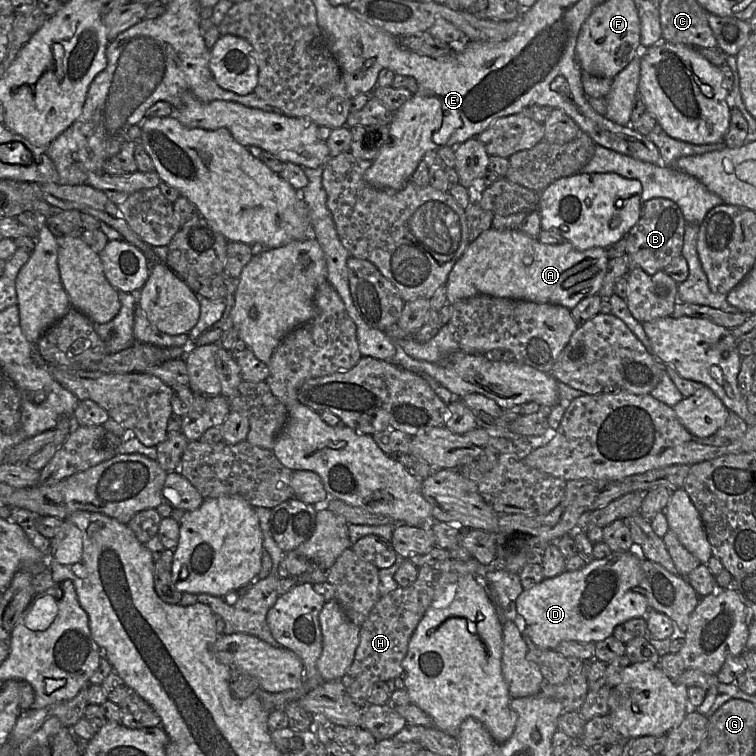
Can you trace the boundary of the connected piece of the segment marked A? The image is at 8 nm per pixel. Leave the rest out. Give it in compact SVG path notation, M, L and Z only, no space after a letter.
M491 228L470 242L449 273L446 287L448 303L476 295L550 303L571 310L582 299L598 295L609 257L605 248L577 250L564 241L547 245L519 229Z

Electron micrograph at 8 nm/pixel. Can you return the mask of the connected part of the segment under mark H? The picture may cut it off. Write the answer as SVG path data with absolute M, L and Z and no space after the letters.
M539 544L529 552L519 553L513 559L495 558L493 565L484 565L475 559L468 561L449 559L419 568L416 581L408 587L398 587L387 595L380 597L360 626L360 641L352 665L340 679L352 700L360 708L370 704L368 697L377 682L395 679L403 672L402 661L407 654L411 636L432 603L450 584L457 583L467 575L485 576L489 569L502 569L519 574L529 564L541 564L543 553L548 544Z

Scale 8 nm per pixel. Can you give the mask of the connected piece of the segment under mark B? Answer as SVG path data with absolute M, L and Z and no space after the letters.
M652 198L642 203L640 218L626 235L630 269L638 267L648 274L663 271L673 258L682 255L686 226L682 211L674 201Z

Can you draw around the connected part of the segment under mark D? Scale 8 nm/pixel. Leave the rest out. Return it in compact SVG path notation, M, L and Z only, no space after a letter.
M635 551L629 552L612 552L608 557L602 559L592 559L588 561L581 569L575 571L564 571L553 578L544 578L541 582L534 586L523 589L521 594L516 599L517 615L523 620L528 636L531 641L541 649L554 650L556 646L562 641L578 641L586 643L595 643L606 639L613 635L614 628L632 618L644 618L646 611L648 611L648 601L645 594L640 588L641 583L641 564L642 558Z

